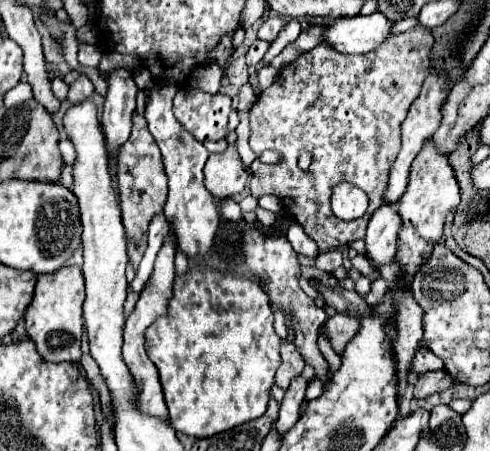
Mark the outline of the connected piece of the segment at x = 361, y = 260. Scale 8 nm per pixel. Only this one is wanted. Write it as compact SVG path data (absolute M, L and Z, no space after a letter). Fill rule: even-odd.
M358 255L351 261L351 263L352 266L359 270L361 274L368 276L372 282L380 277L380 273L371 267L364 255Z

